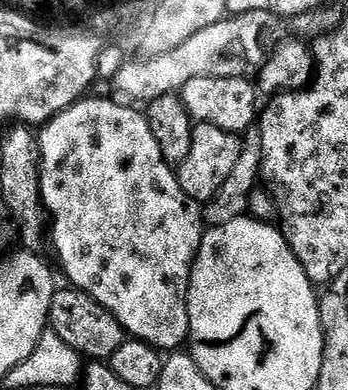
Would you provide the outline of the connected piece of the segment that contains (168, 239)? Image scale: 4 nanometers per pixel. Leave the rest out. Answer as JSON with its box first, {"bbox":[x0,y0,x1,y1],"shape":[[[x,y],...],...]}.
{"bbox":[38,97,204,352],"shape":[[[87,97],[75,106],[68,107],[57,114],[51,122],[41,127],[38,134],[38,148],[42,157],[42,171],[40,172],[40,192],[42,204],[48,215],[48,242],[54,245],[54,254],[66,273],[71,287],[81,290],[89,296],[94,305],[102,307],[111,318],[118,321],[118,325],[126,331],[131,339],[147,342],[160,352],[174,352],[187,345],[190,337],[190,317],[186,307],[186,297],[190,287],[190,273],[194,267],[194,258],[202,243],[204,233],[203,223],[194,215],[195,207],[188,201],[186,194],[180,188],[177,173],[169,166],[160,152],[160,144],[156,144],[156,136],[152,136],[152,128],[148,124],[145,113],[141,109],[121,101],[113,102],[110,98]]]}

